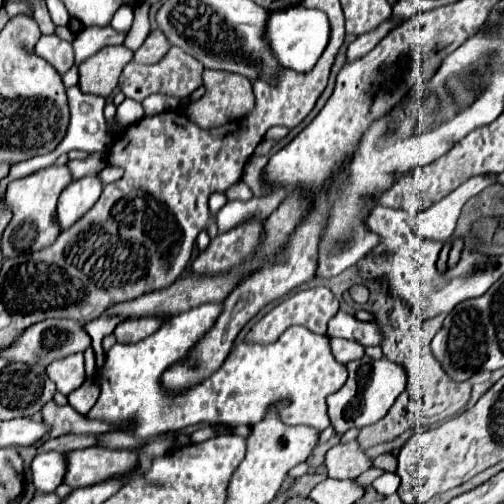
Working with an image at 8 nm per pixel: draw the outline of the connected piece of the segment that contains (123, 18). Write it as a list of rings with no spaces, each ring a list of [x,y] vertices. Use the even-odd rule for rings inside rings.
[[[121,6],[111,20],[111,28],[115,28],[117,32],[125,32],[127,28],[131,28],[131,22],[133,22],[133,8]]]

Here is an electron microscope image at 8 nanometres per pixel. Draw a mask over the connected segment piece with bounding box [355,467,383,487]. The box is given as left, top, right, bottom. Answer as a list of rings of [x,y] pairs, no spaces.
[[[371,467],[369,470],[366,470],[363,472],[363,474],[359,475],[355,481],[357,484],[363,486],[363,487],[368,487],[372,484],[372,482],[378,478],[383,471],[381,469]]]

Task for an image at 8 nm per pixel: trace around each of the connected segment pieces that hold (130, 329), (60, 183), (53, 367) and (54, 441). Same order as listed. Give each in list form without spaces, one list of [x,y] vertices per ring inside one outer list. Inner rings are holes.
[[[133,318],[133,320],[121,322],[113,334],[117,336],[117,342],[135,344],[135,342],[141,342],[143,338],[151,336],[153,332],[157,332],[157,326],[161,326],[161,322],[157,322],[157,318]]]
[[[49,166],[43,168],[31,176],[25,176],[21,180],[13,180],[7,186],[7,204],[13,210],[13,218],[3,234],[1,240],[1,248],[3,248],[3,256],[5,258],[15,258],[19,254],[27,254],[27,252],[35,252],[41,250],[49,244],[55,242],[55,238],[59,236],[61,228],[57,224],[57,198],[61,194],[61,190],[71,184],[73,176],[69,166]]]
[[[73,354],[61,360],[55,360],[47,366],[49,378],[55,382],[61,394],[71,394],[85,382],[85,368],[83,368],[83,354]]]
[[[83,434],[83,436],[61,436],[61,438],[51,438],[47,440],[41,450],[59,450],[59,452],[73,452],[73,450],[83,450],[89,446],[97,446],[99,440],[93,434]]]

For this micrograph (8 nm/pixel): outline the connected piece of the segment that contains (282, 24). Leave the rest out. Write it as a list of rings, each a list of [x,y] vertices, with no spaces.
[[[301,4],[271,14],[269,24],[267,24],[267,40],[269,40],[275,56],[279,58],[279,62],[285,68],[295,70],[299,74],[311,72],[311,68],[317,64],[319,56],[323,54],[325,46],[329,44],[329,36],[331,36],[331,26],[329,26],[325,12],[309,10]]]

